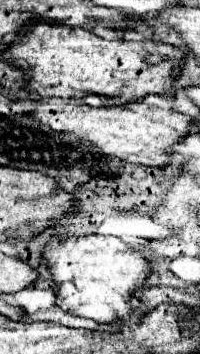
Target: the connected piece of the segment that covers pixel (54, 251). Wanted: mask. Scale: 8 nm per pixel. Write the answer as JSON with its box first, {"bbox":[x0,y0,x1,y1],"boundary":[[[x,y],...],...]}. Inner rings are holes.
{"bbox":[42,235,150,323],"boundary":[[[56,235],[44,247],[42,261],[58,287],[56,305],[72,315],[90,317],[98,323],[126,319],[130,315],[126,297],[140,289],[150,273],[150,267],[140,253],[132,251],[130,245],[122,243],[118,237],[108,235],[82,235],[68,239]]]}

